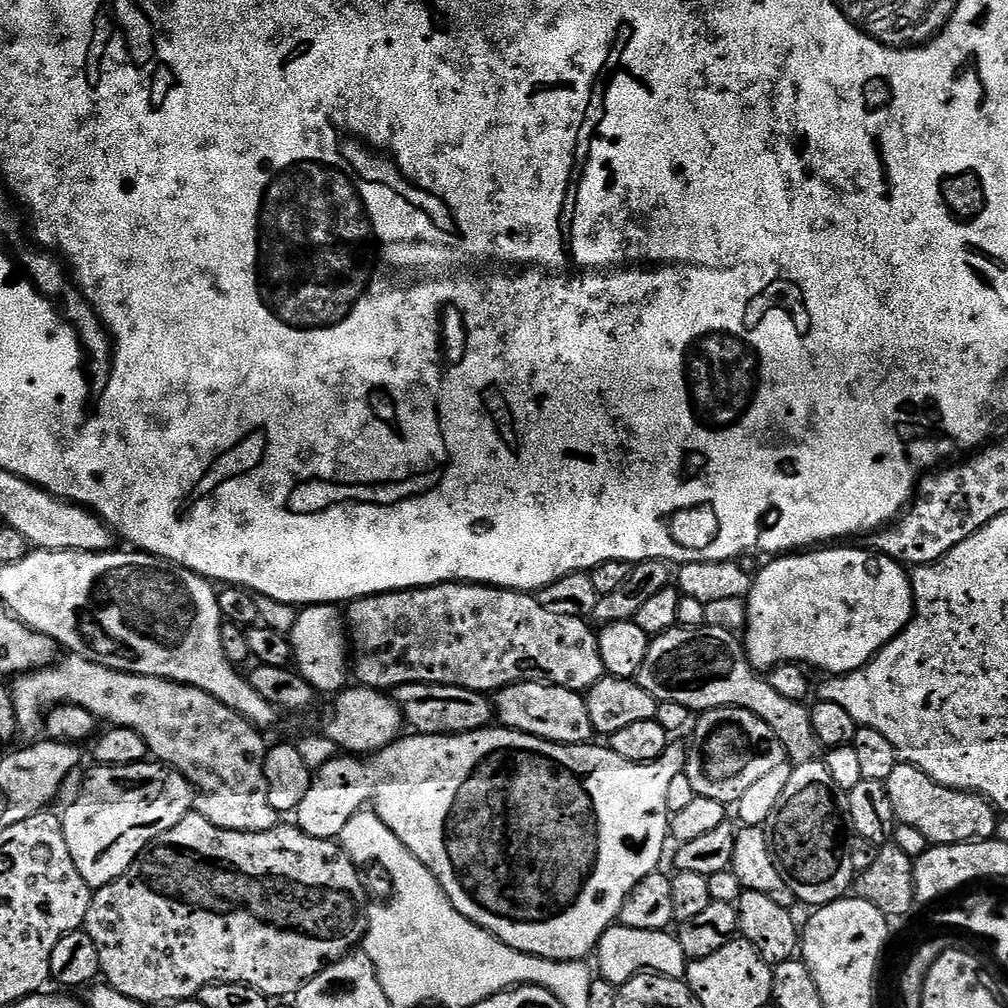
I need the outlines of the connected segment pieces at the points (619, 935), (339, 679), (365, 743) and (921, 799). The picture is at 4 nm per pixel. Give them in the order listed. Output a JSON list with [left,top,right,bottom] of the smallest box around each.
[[594,926,690,985],[289,604,350,693],[322,686,405,754],[886,762,997,845]]

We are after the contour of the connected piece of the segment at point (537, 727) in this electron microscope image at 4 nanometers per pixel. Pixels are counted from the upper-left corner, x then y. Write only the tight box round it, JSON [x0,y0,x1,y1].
[494,680,594,744]

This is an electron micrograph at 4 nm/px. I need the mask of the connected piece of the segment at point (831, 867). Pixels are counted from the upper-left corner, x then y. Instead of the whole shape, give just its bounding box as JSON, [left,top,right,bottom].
[770,759,857,905]

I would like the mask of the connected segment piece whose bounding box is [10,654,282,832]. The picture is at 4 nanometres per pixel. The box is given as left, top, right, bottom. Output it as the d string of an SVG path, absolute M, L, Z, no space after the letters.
M68 654L57 659L55 664L50 664L46 668L40 668L37 672L25 672L23 676L15 677L11 681L10 687L12 697L14 698L14 718L17 719L16 731L21 737L25 736L28 742L35 742L41 739L44 732L44 722L46 713L55 708L57 704L73 704L74 706L82 706L91 716L96 717L97 721L104 722L109 720L109 725L117 728L129 728L138 734L142 734L142 738L146 742L149 753L159 763L167 764L169 768L174 768L181 772L187 780L192 783L196 793L194 796L194 808L200 815L205 816L210 822L214 822L214 826L219 828L229 828L230 830L238 830L239 832L265 832L271 828L277 827L281 823L281 813L274 810L274 806L270 806L270 794L266 786L266 774L264 773L264 759L268 753L269 745L264 744L265 733L257 728L246 718L242 718L234 710L230 710L230 706L222 706L222 702L218 702L218 698L214 698L210 694L206 694L202 690L192 688L188 684L178 684L174 680L163 680L157 676L136 676L132 672L119 672L113 668L107 668L101 664L95 664L86 659L85 656Z

